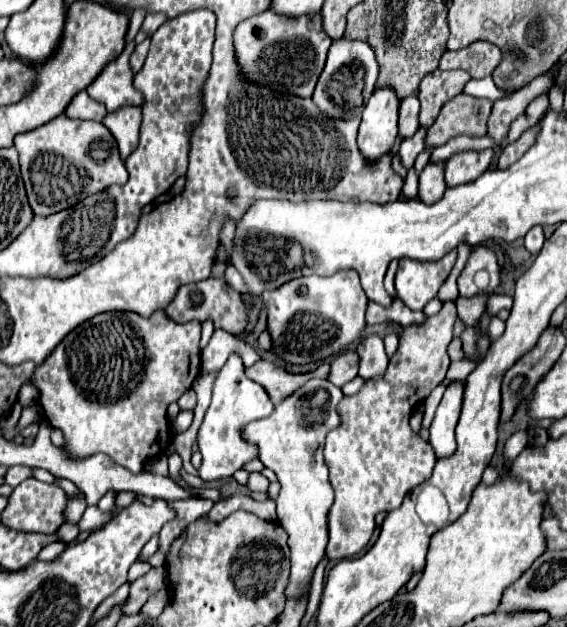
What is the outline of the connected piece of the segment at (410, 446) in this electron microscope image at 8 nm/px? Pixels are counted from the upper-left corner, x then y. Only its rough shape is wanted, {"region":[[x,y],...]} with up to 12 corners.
{"region":[[456,304],[408,326],[324,446],[332,562],[432,476],[414,408],[446,378]]}

